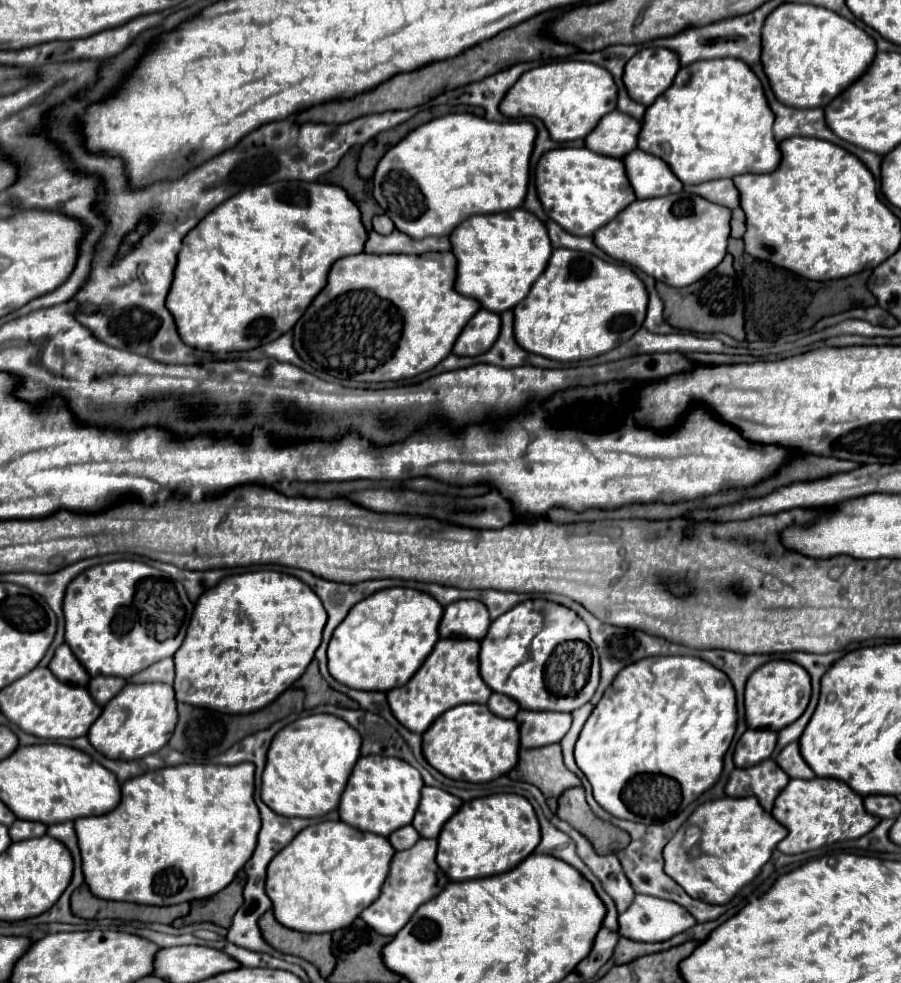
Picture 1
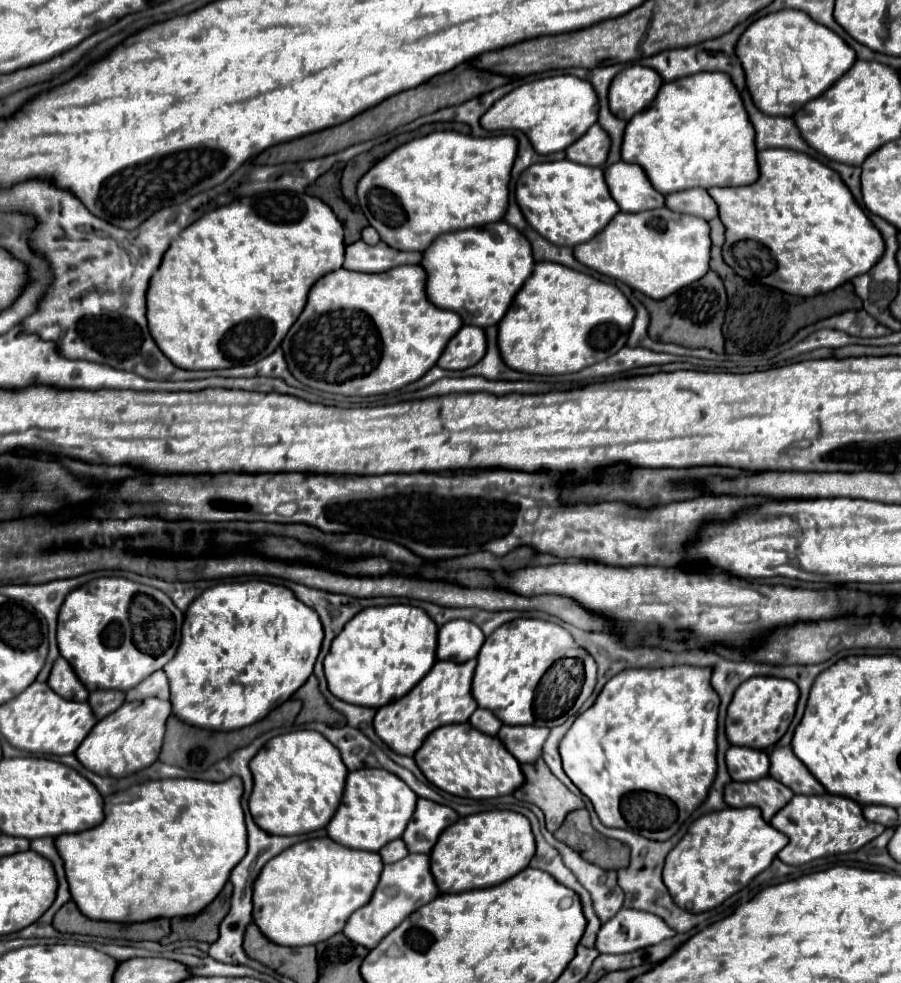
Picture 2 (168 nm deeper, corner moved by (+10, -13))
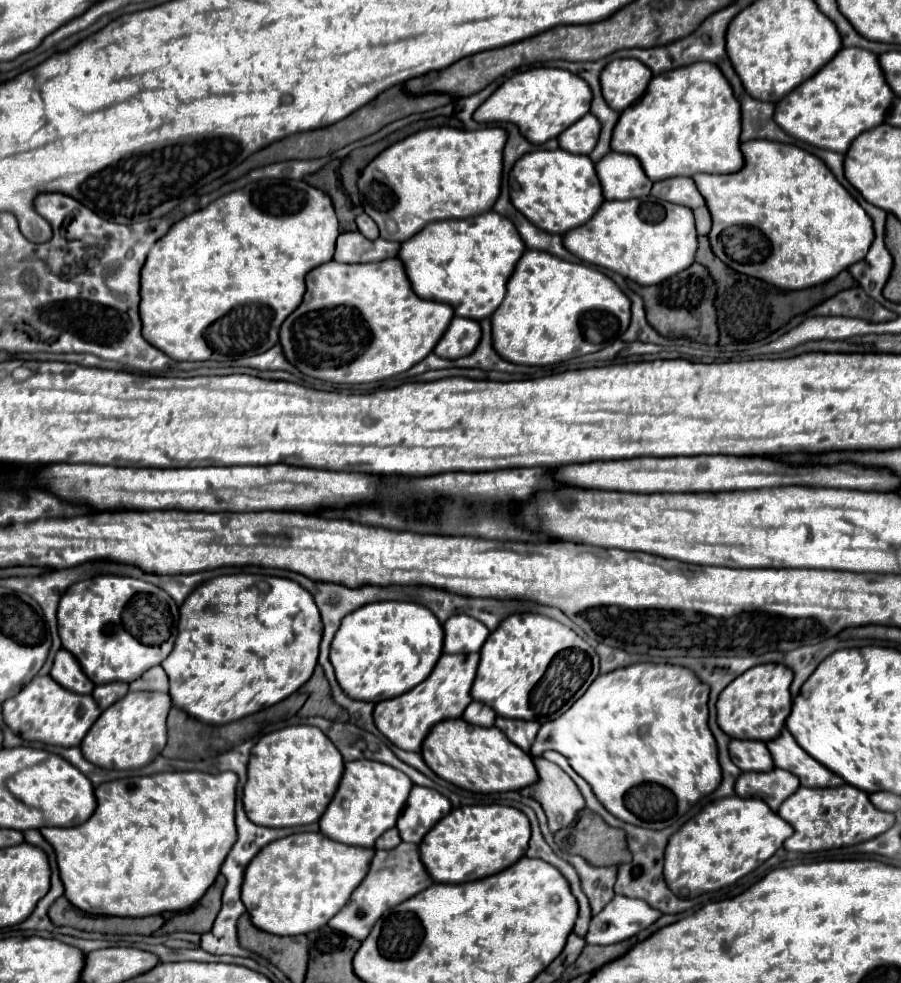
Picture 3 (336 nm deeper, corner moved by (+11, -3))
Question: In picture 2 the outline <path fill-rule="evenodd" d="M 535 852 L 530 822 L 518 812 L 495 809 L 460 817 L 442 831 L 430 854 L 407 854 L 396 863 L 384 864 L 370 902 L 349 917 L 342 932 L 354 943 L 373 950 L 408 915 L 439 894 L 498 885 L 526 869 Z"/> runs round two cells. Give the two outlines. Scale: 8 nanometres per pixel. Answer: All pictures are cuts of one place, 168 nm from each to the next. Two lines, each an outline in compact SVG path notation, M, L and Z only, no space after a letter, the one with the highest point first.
M512 810L483 811L460 817L439 835L429 854L430 870L439 891L462 893L498 885L530 864L536 844L530 822Z
M407 854L396 863L384 864L379 884L370 902L349 917L342 932L354 943L363 945L367 950L373 950L408 915L433 901L439 894L441 892L431 874L429 854Z

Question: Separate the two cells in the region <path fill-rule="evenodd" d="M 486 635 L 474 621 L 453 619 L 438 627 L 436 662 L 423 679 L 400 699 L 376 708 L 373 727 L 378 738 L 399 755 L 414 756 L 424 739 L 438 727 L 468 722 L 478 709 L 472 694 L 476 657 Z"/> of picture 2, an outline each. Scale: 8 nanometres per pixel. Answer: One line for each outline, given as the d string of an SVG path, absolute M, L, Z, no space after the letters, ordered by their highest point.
M453 619L438 627L436 660L457 663L476 659L486 635L474 621Z
M436 660L423 679L400 699L376 708L373 727L378 738L399 755L414 756L424 739L438 727L468 722L470 715L478 709L472 694L472 680L477 660L457 663Z

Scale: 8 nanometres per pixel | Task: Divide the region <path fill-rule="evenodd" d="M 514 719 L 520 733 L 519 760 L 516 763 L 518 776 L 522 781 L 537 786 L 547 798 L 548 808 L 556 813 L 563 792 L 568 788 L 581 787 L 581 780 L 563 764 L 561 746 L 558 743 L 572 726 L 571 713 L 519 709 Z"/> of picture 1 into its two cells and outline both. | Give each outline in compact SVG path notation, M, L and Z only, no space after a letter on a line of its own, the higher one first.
M519 709L515 716L520 747L540 748L558 743L572 726L571 713Z
M559 743L533 749L520 747L518 756L518 776L541 790L552 813L556 813L563 792L568 788L581 787L581 780L563 764Z

